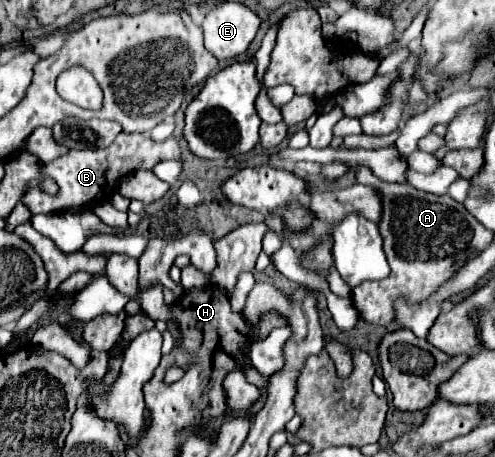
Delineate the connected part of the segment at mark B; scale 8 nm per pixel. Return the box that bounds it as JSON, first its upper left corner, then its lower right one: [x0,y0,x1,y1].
[21,132,181,214]

